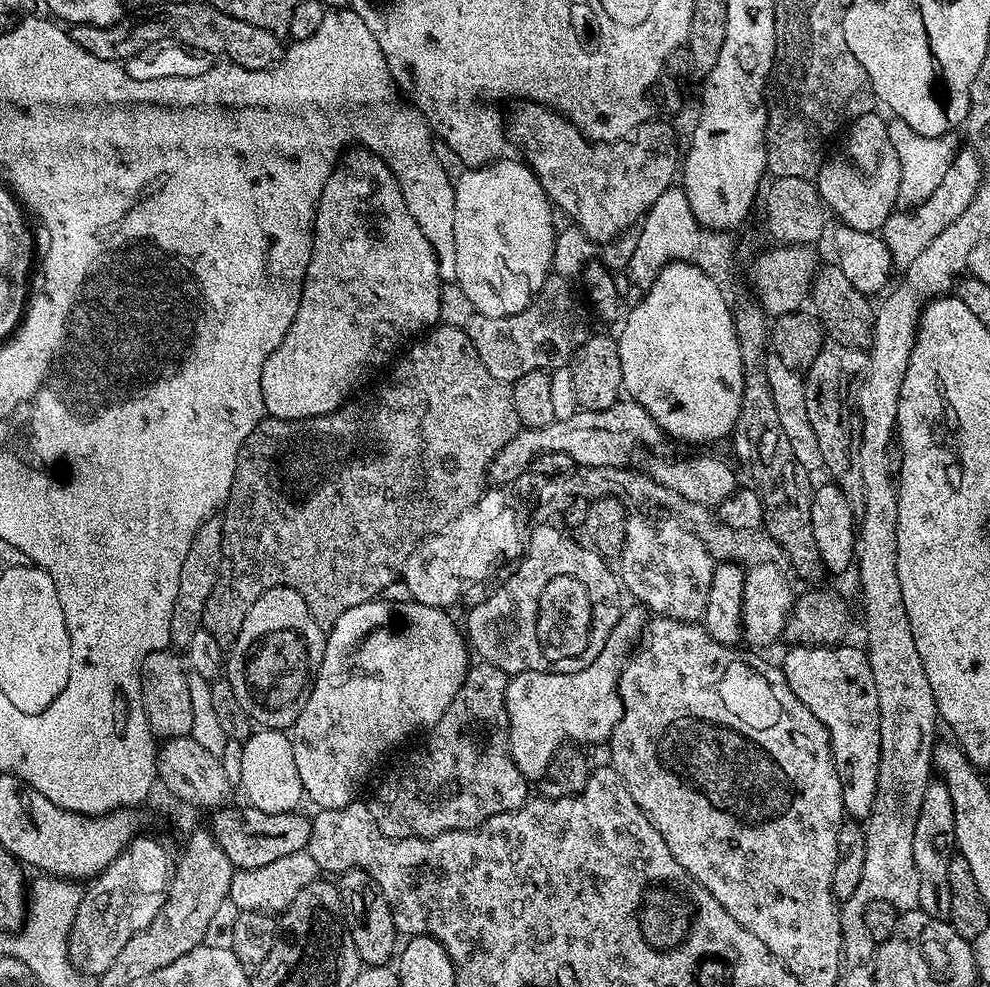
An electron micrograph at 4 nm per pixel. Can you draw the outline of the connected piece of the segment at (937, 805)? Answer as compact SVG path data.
M942 782L929 783L922 798L922 810L918 814L918 826L914 826L914 862L918 866L919 911L937 918L947 917L950 910L950 878L948 860L954 855L954 806L950 802L950 790Z

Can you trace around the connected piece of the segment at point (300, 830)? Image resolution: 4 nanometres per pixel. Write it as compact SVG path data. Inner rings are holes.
M221 806L211 813L210 831L218 842L218 846L222 846L226 858L230 858L233 869L266 866L278 858L286 858L286 854L294 854L307 849L312 829L311 819L307 815L300 816L301 814L296 812L266 814L251 806L232 807Z

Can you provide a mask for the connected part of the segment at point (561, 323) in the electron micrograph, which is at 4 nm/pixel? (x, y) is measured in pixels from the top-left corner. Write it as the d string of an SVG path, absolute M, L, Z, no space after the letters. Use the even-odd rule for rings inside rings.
M550 274L536 291L536 297L518 314L502 318L475 315L467 326L470 342L482 358L482 366L494 374L494 378L511 382L530 374L530 370L548 372L563 368L571 361L572 355L580 349L580 344L588 339L587 305L582 304L569 281L563 276Z

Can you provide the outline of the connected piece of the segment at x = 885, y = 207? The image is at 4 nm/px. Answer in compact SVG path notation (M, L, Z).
M873 111L851 121L843 136L840 149L821 163L820 173L814 181L816 189L820 191L825 209L831 215L833 212L843 227L879 233L886 218L897 211L896 199L902 182L902 166L890 143L888 120Z

